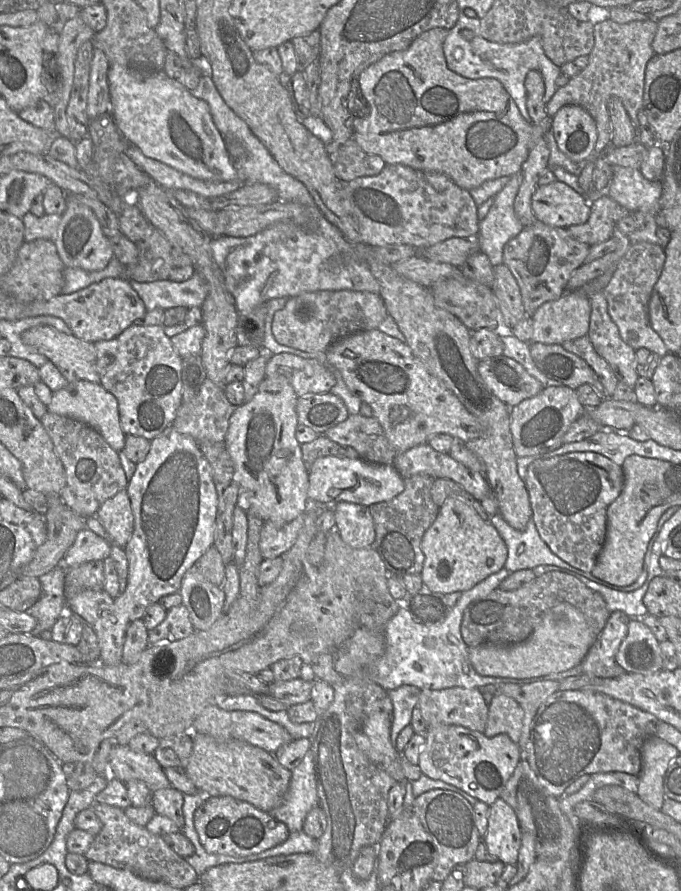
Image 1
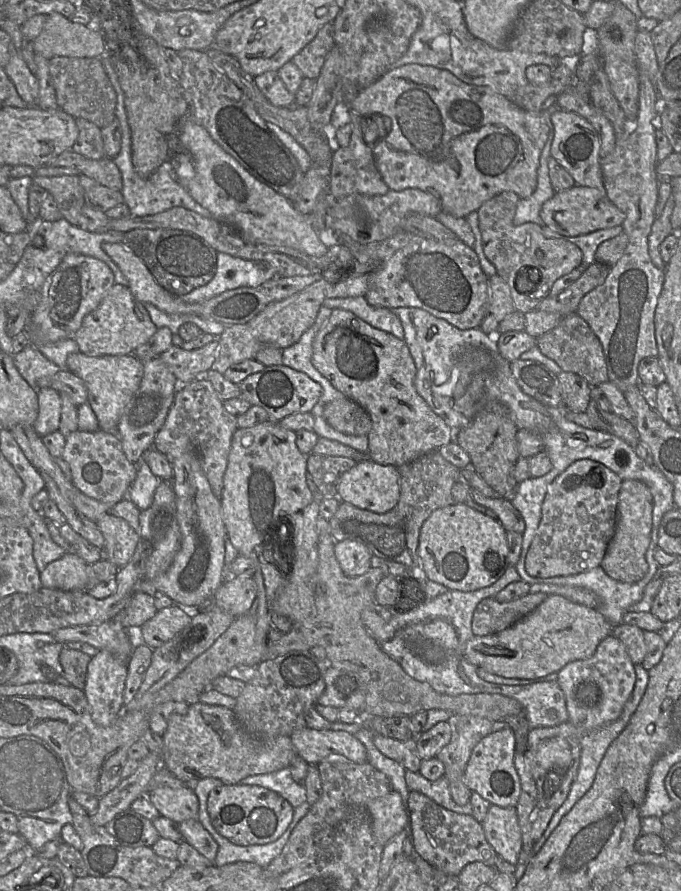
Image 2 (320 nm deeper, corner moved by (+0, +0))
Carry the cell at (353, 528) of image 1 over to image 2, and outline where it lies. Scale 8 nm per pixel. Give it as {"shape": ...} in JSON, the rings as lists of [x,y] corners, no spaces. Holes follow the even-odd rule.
{"shape":[[[345,539],[334,544],[336,559],[348,577],[357,577],[366,573],[372,566],[372,554],[361,542]]]}

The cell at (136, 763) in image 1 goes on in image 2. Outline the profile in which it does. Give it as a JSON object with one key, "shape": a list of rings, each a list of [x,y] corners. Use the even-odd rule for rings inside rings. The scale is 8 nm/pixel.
{"shape":[[[191,785],[181,788],[161,786],[148,792],[146,796],[161,816],[177,824],[198,819],[199,802]]]}

